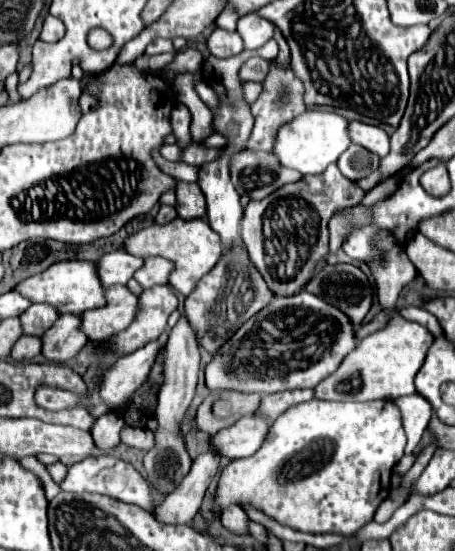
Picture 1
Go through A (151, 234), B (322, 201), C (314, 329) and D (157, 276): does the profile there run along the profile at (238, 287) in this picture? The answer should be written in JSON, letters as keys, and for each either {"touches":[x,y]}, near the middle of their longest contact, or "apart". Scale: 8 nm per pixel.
{"A":{"touches":[206,273]},"B":{"touches":[257,269]},"C":{"touches":[240,326]},"D":"apart"}

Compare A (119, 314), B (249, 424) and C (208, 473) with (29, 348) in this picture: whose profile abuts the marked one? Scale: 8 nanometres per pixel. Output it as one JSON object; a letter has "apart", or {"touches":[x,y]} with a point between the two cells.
{"A":"apart","B":"apart","C":"apart"}

